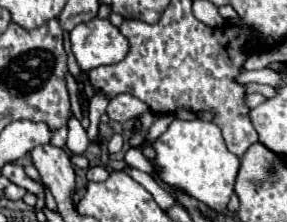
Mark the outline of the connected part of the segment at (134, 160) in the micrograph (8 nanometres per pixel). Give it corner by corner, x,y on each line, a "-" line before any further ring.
129,149
127,155
125,155
125,163
131,165
131,167
135,167
135,169
141,169
145,173
151,173
151,165
143,159
141,149

